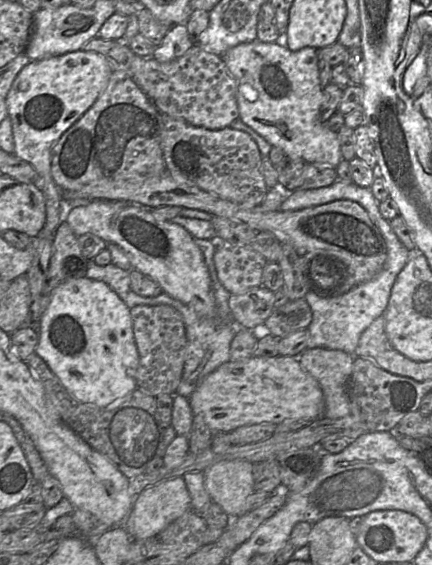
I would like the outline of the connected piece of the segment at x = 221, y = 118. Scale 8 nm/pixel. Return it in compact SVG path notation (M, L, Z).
M99 37L87 41L82 51L103 55L114 71L125 72L149 97L161 114L209 130L229 127L239 118L236 82L221 56L201 49L196 43L183 56L161 63L135 54L122 40Z

